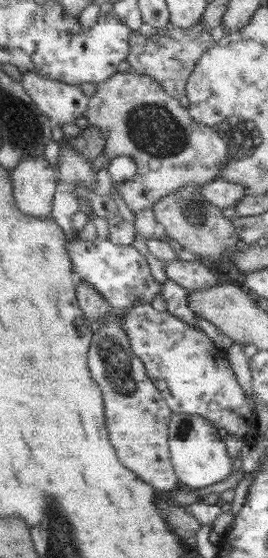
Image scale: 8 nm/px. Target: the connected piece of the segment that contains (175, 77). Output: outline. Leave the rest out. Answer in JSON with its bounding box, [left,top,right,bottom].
[127,22,216,98]

